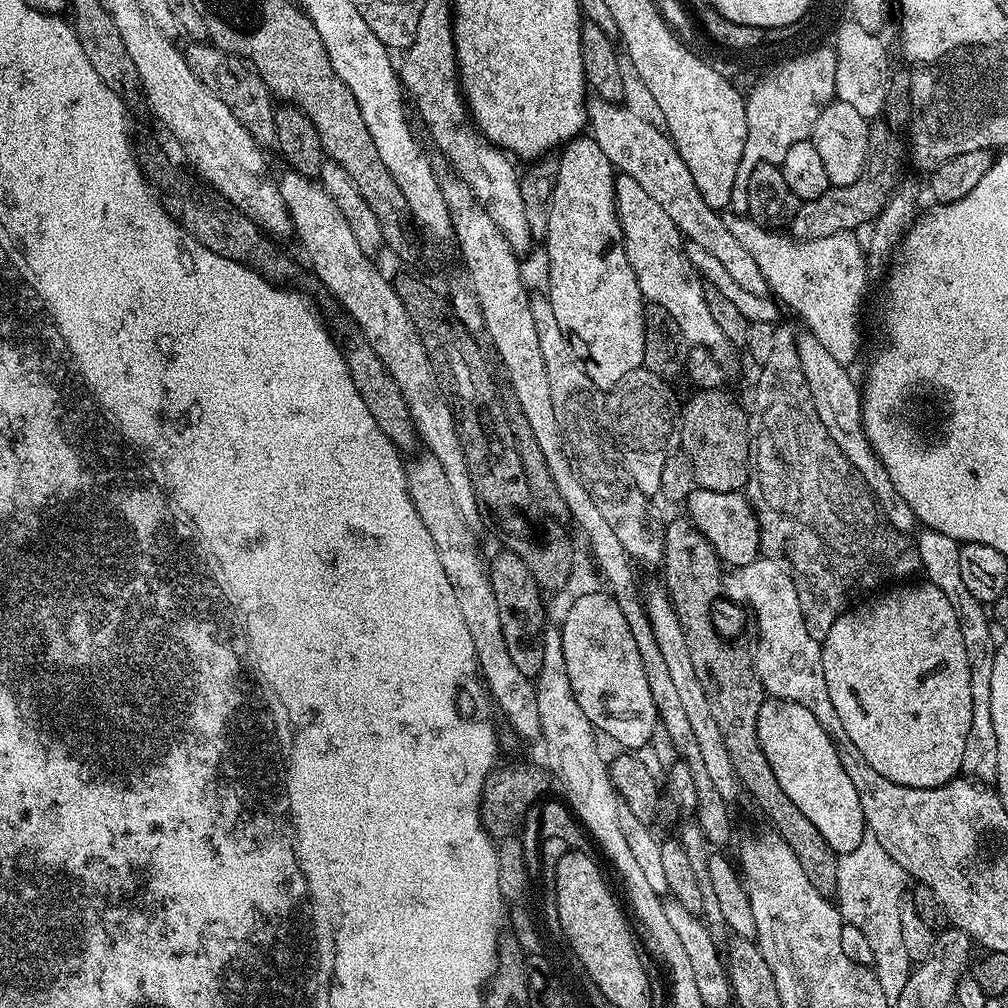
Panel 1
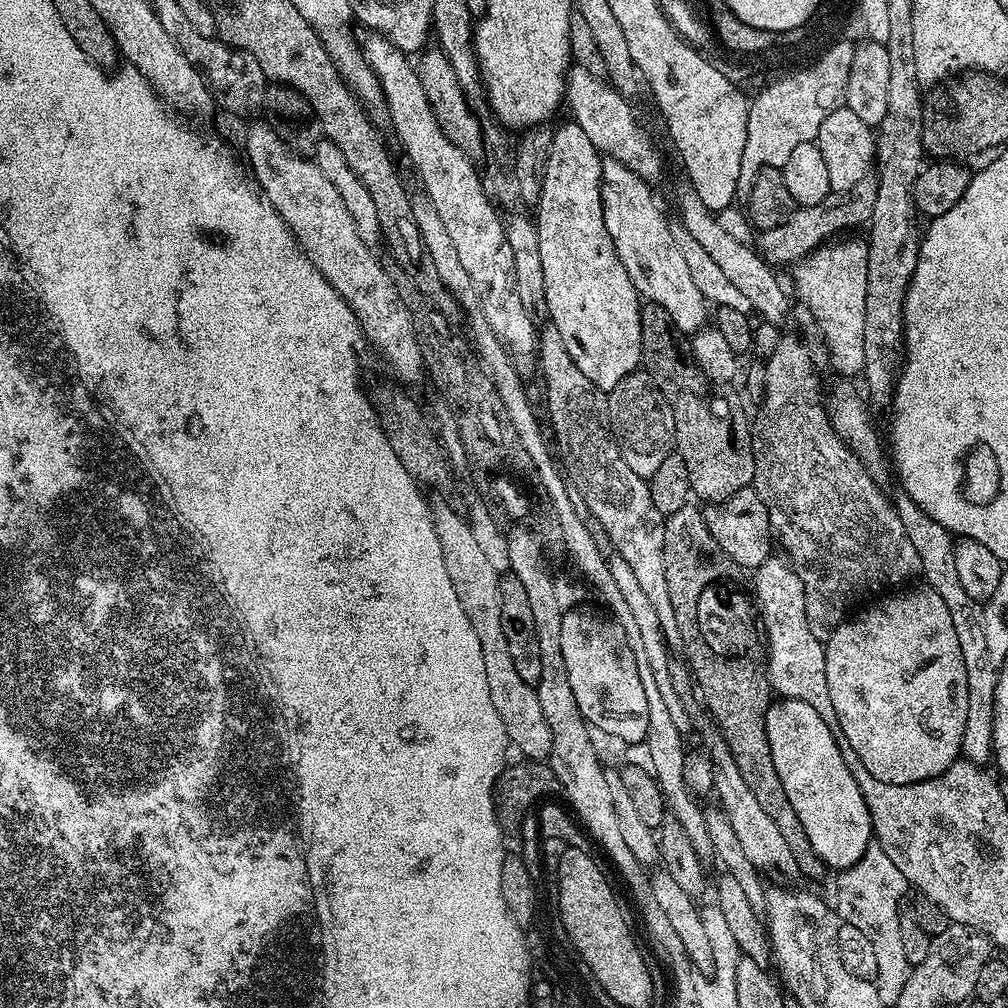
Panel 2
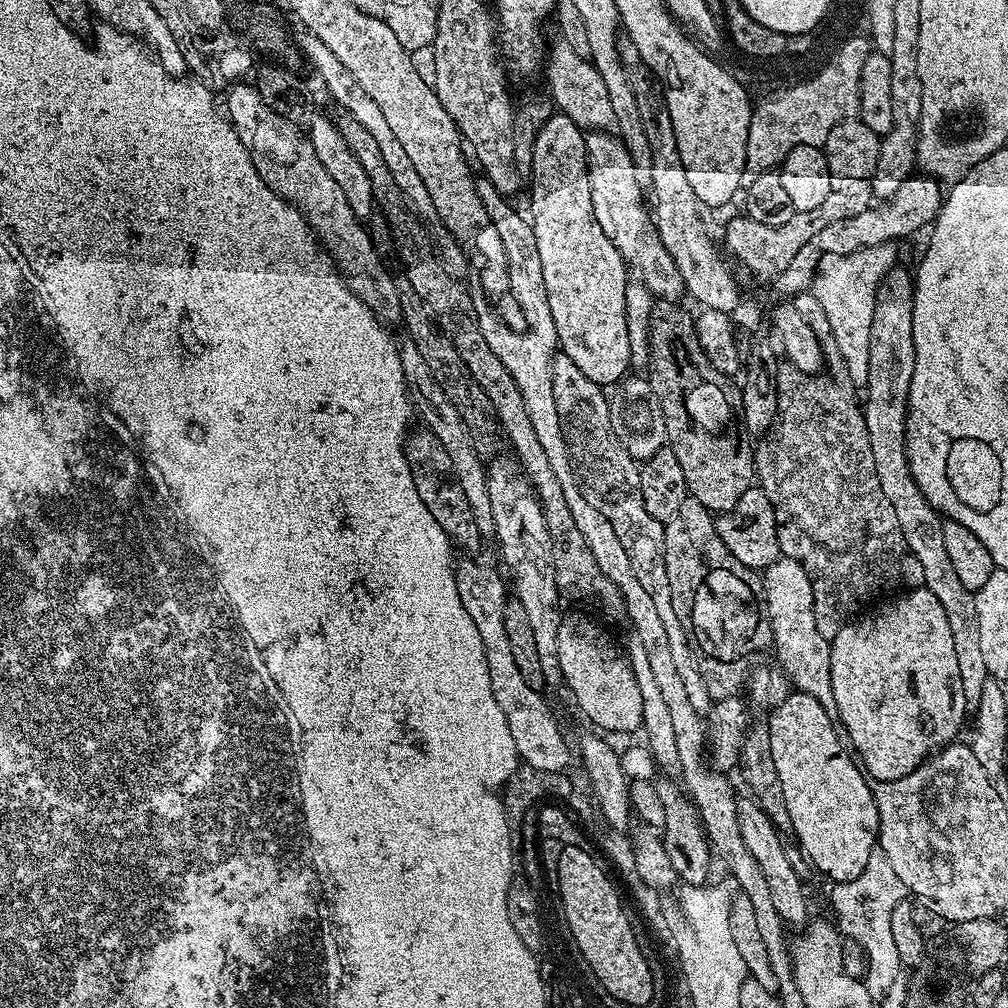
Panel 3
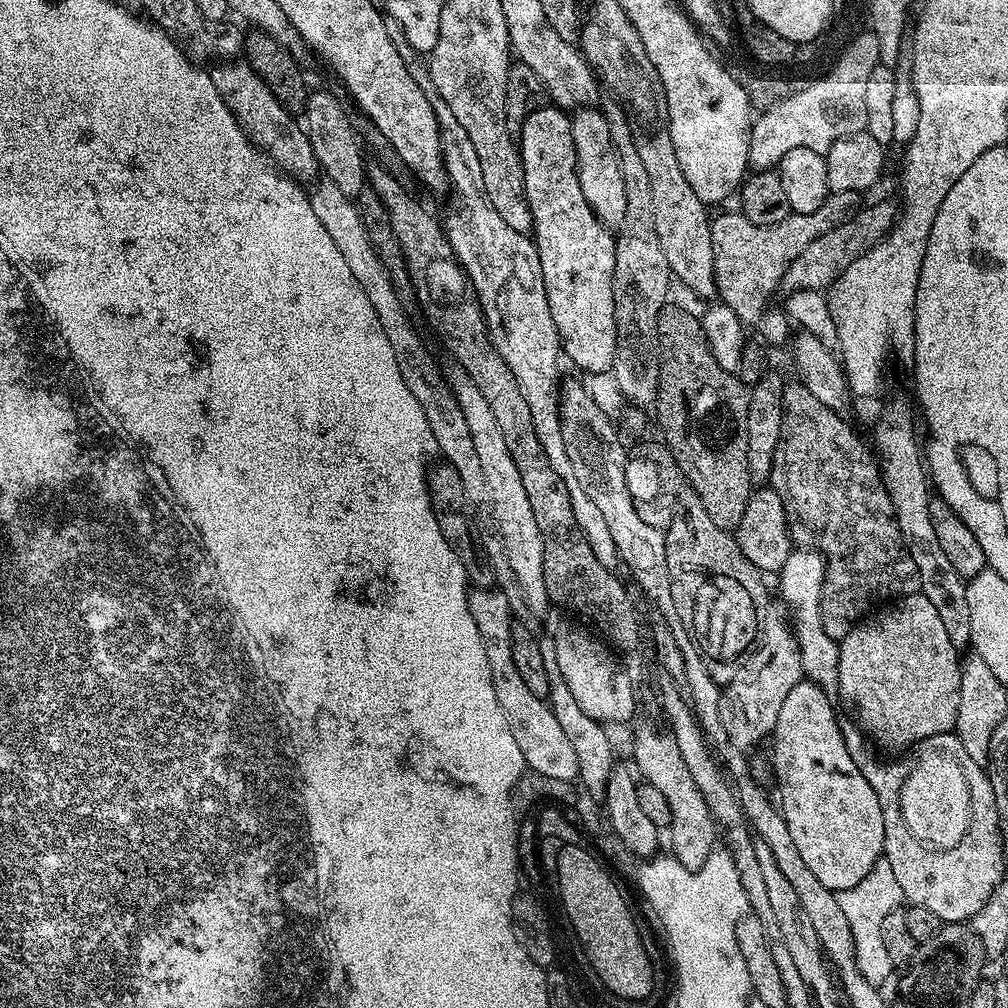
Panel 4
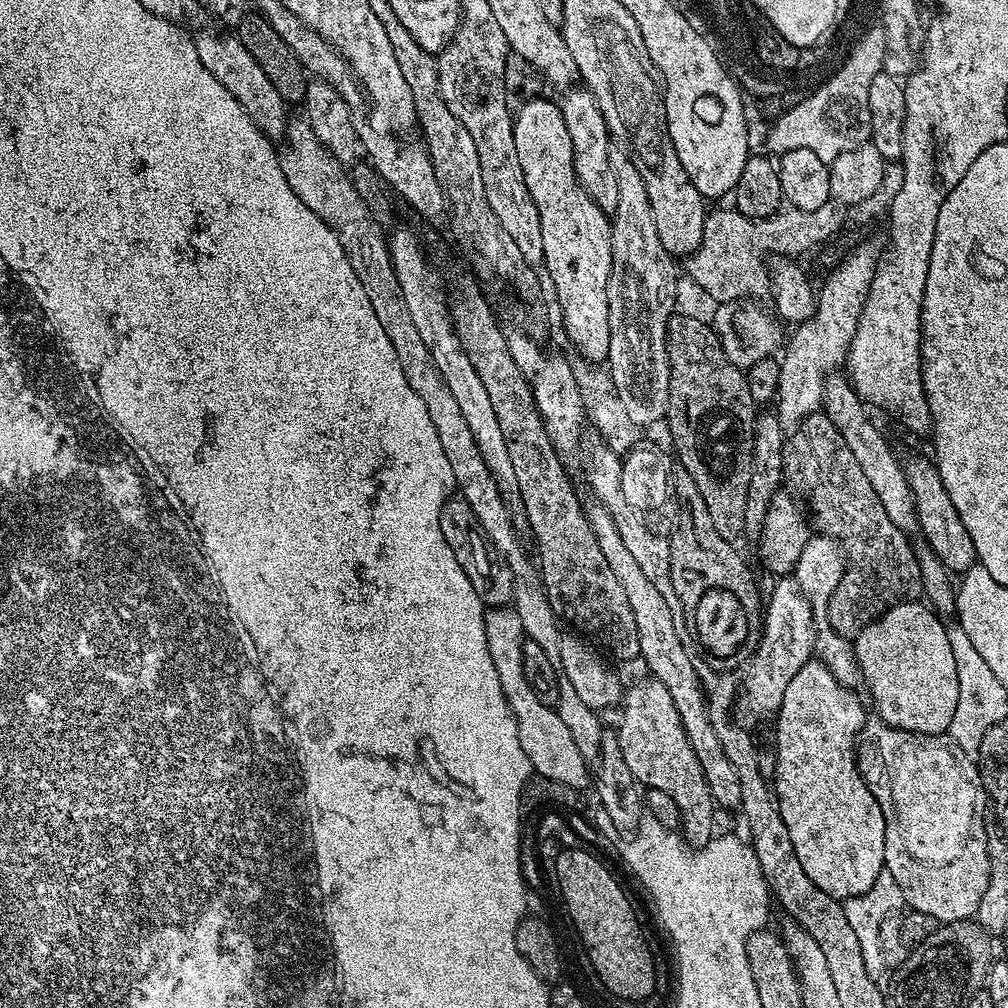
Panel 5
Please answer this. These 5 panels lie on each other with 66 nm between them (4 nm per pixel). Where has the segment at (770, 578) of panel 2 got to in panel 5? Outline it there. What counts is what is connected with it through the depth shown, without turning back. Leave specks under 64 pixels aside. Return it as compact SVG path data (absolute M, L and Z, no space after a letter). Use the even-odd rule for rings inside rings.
M823 534L809 535L806 542L806 550L802 550L802 558L798 558L798 564L794 578L800 583L800 589L808 596L808 601L814 614L816 623L816 650L815 655L827 664L828 669L835 673L842 682L851 681L851 676L857 675L856 649L849 637L838 634L830 626L828 621L828 603L838 586L838 582L844 573L846 553L840 546L840 541L832 536Z

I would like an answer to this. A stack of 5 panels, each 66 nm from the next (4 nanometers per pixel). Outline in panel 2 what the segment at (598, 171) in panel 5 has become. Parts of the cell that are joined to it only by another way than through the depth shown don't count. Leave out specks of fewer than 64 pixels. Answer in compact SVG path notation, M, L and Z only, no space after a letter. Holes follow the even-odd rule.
M611 158L603 161L600 201L606 234L610 234L614 250L622 266L626 266L626 274L630 274L630 282L634 282L641 297L647 303L662 306L662 310L674 318L674 326L678 326L678 330L695 334L709 323L710 305L702 290L698 290L682 258L682 250L678 250L678 244L674 242L673 225L668 224L663 210L656 205L648 188L651 188L649 181L638 178L630 166L622 166L622 162Z

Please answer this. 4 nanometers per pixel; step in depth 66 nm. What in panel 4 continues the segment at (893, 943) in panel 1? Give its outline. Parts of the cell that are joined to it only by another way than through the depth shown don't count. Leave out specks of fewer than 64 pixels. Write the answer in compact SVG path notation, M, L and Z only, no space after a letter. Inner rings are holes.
M886 858L876 863L874 870L858 882L858 886L850 886L850 890L836 893L838 906L842 906L842 914L846 914L846 922L850 922L850 934L854 934L856 961L858 970L862 970L862 978L877 986L884 986L888 975L894 972L890 962L890 950L886 950L886 942L882 936L882 922L886 922L886 914L901 907L905 903L902 886L898 886L898 878Z

